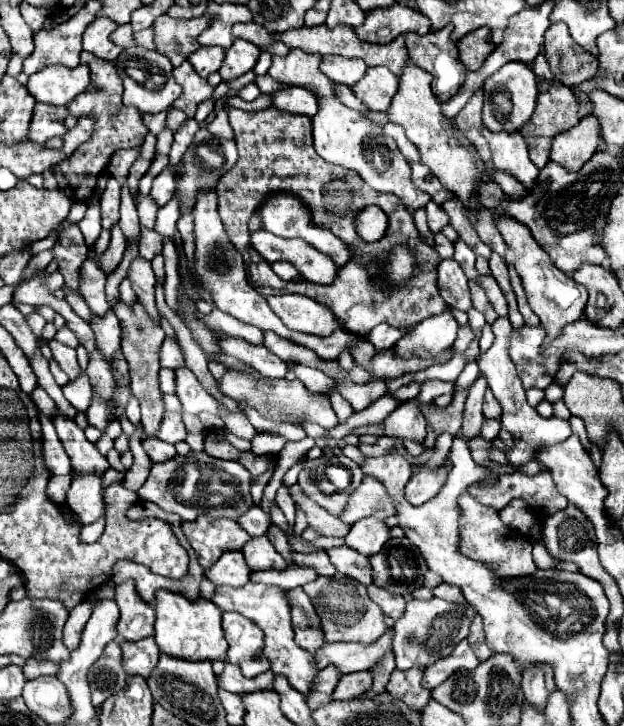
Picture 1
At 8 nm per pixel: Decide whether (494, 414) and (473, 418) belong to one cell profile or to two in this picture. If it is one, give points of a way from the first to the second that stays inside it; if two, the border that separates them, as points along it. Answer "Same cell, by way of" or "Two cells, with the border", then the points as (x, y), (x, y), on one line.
Two cells, with the border (485, 419), (485, 416), (483, 415), (483, 401), (485, 393), (489, 389)

